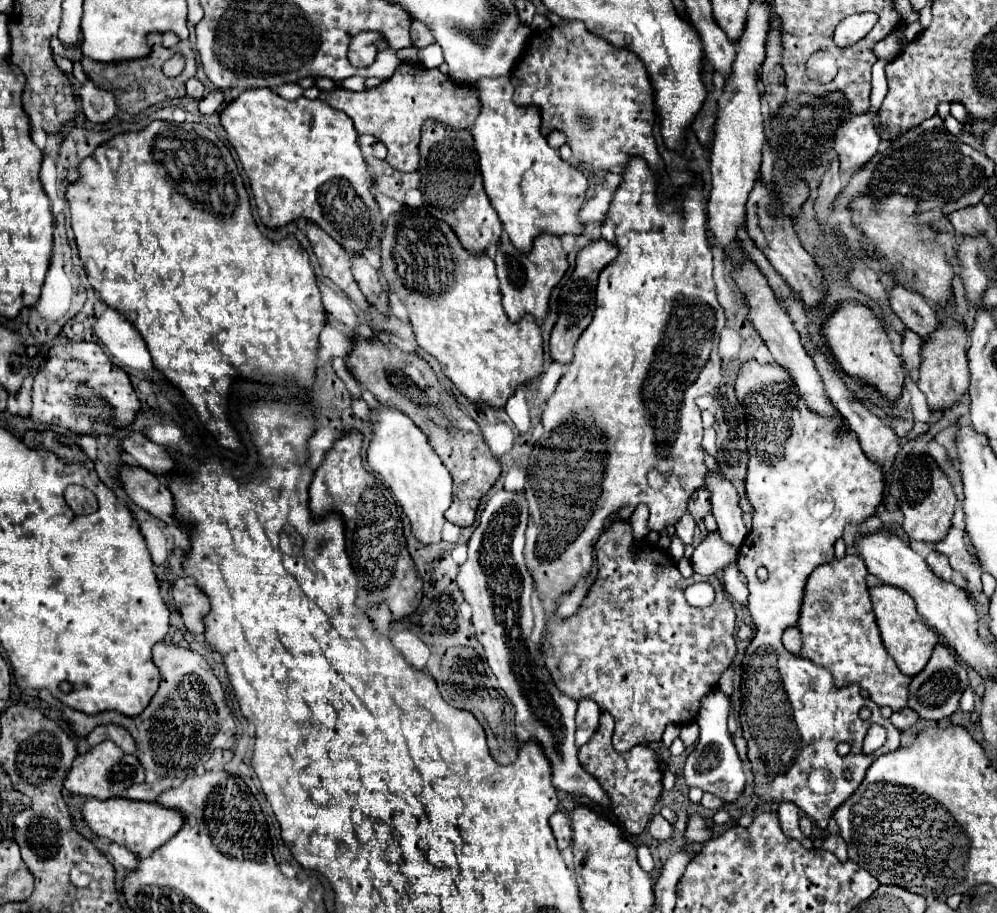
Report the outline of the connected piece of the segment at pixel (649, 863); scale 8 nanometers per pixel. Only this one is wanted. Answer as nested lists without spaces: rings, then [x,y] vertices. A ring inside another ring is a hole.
[[[637,844],[637,858],[639,858],[639,864],[643,870],[651,872],[655,868],[653,864],[653,858],[651,858],[651,852],[649,852],[649,846],[647,844]]]

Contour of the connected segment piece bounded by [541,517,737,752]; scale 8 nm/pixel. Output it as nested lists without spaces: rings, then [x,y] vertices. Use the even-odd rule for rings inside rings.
[[[615,517],[610,528],[600,536],[595,545],[595,556],[599,572],[593,586],[573,616],[561,618],[551,614],[541,654],[555,686],[565,696],[573,700],[591,698],[603,712],[613,716],[613,748],[617,752],[627,752],[637,744],[659,742],[667,724],[689,724],[697,718],[703,696],[715,690],[721,674],[735,658],[737,616],[717,576],[683,578],[667,552],[647,542],[637,546],[631,524],[623,518]],[[695,582],[709,582],[715,588],[715,602],[709,608],[687,604],[685,588]]]

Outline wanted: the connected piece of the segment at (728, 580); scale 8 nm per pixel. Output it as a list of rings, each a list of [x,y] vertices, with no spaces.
[[[731,564],[723,570],[723,584],[725,584],[725,590],[731,594],[731,598],[735,598],[741,604],[747,604],[747,596],[749,596],[747,580],[737,568],[737,564]]]

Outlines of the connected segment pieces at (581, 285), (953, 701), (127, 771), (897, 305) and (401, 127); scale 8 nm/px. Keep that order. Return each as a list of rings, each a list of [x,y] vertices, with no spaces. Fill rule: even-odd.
[[[597,240],[589,246],[585,246],[575,260],[575,270],[571,274],[571,282],[567,282],[563,286],[563,292],[557,298],[557,308],[559,308],[559,318],[551,330],[551,340],[549,340],[549,348],[551,348],[551,358],[553,362],[559,364],[569,364],[573,360],[573,348],[579,340],[579,336],[583,334],[583,330],[591,324],[593,312],[595,312],[595,286],[597,286],[597,276],[599,272],[613,262],[617,256],[617,248],[613,244],[609,244],[607,240]]]
[[[937,644],[933,648],[933,654],[927,666],[911,678],[907,706],[915,710],[921,716],[921,720],[929,720],[929,722],[943,720],[943,718],[949,718],[959,708],[957,704],[965,688],[967,688],[967,670],[957,662],[951,648],[947,648],[945,644]]]
[[[105,740],[103,744],[91,748],[87,754],[79,754],[73,760],[71,772],[67,774],[63,786],[71,792],[71,794],[79,794],[79,796],[93,796],[97,800],[107,800],[111,796],[119,796],[121,790],[145,782],[145,770],[139,764],[137,756],[133,754],[125,754],[123,750],[117,748],[115,742]]]
[[[895,284],[891,288],[889,306],[905,322],[905,326],[917,332],[921,338],[929,336],[937,326],[935,308],[923,296],[911,288],[905,288],[903,284]]]
[[[401,62],[397,74],[381,82],[377,88],[363,92],[349,92],[339,88],[335,92],[321,92],[321,100],[331,104],[331,108],[345,112],[353,120],[359,134],[371,134],[383,142],[389,150],[387,162],[399,172],[415,172],[419,168],[421,126],[427,118],[433,118],[435,122],[455,130],[465,130],[473,126],[481,108],[475,86],[455,84],[437,68],[427,70],[409,62]]]

